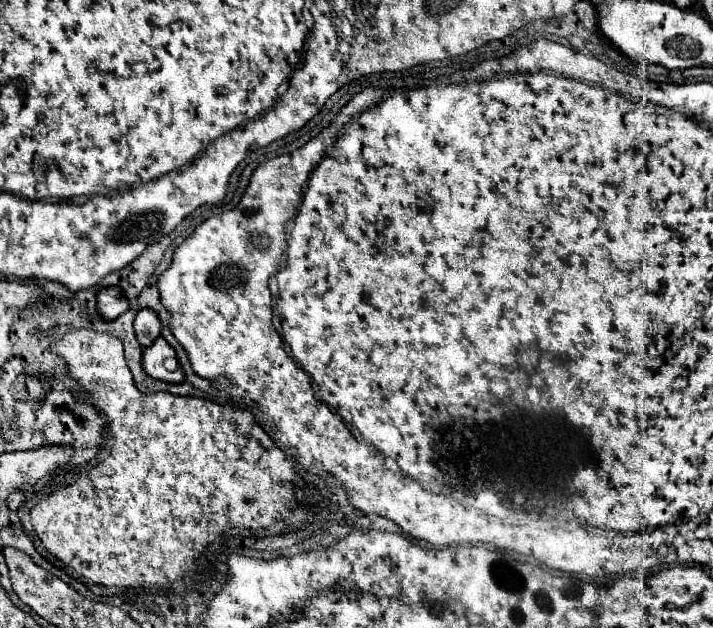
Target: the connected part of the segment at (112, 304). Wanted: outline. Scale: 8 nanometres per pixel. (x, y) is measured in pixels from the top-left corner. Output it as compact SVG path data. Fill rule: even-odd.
M102 288L98 292L96 310L104 316L104 320L116 320L120 314L128 310L128 300L124 298L120 288Z

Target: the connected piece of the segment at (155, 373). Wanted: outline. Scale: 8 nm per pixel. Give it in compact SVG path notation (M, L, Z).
M160 336L150 348L144 350L142 354L142 366L144 372L148 372L152 378L156 380L164 380L164 382L178 382L178 378L184 378L182 368L178 366L176 370L168 370L166 368L166 360L168 358L176 358L176 352L172 350L172 346L168 346L168 342Z

